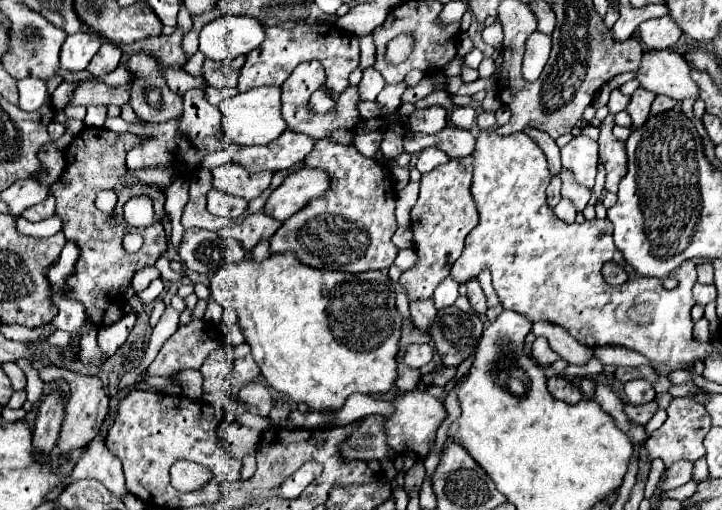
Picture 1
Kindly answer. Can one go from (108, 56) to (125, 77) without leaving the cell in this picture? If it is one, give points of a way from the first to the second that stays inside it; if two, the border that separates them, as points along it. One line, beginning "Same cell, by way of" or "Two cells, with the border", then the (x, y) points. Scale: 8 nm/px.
Two cells, with the border (93, 77), (102, 77), (114, 71), (119, 65), (123, 54)

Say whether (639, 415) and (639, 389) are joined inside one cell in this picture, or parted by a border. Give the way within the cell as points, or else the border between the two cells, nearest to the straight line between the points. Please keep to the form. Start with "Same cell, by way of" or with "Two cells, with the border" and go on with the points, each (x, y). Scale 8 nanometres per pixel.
Two cells, with the border (624, 402), (632, 404), (632, 406), (641, 406), (642, 404), (652, 403), (655, 399)

